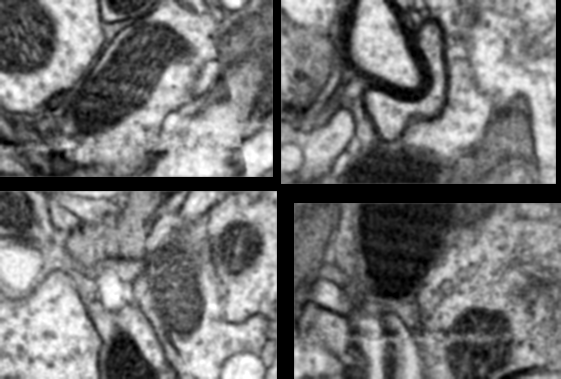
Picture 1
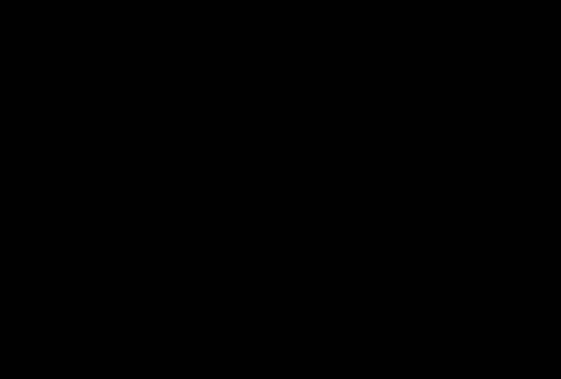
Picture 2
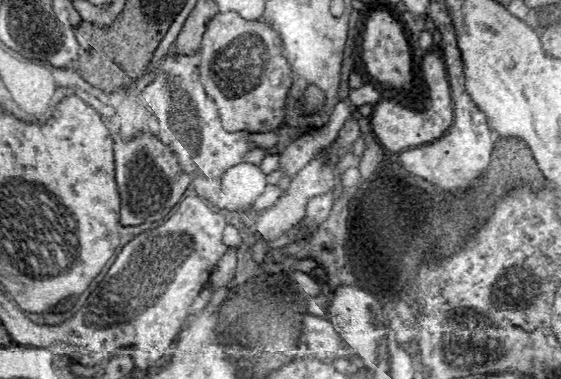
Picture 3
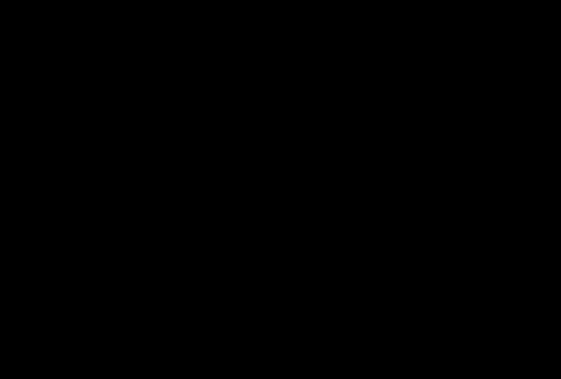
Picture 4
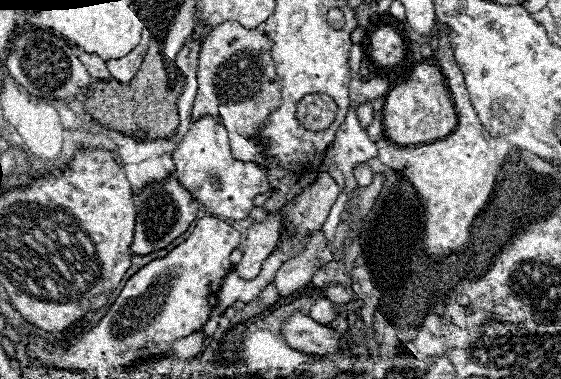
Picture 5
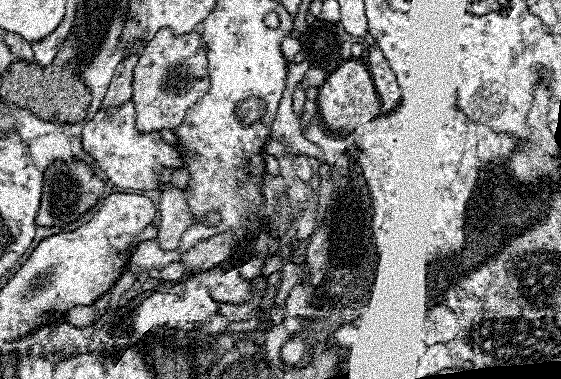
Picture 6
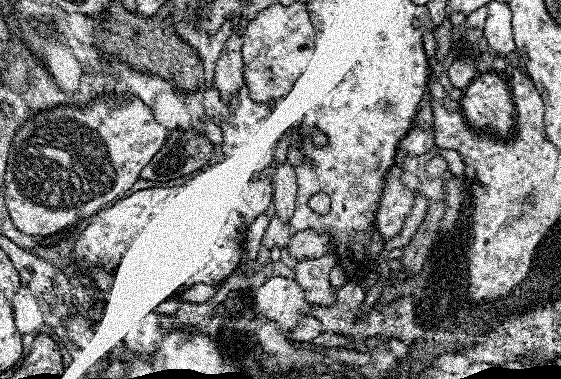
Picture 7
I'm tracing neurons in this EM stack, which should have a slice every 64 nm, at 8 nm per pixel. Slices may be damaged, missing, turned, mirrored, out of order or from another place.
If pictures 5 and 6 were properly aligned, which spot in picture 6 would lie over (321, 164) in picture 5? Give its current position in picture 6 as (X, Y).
(257, 163)

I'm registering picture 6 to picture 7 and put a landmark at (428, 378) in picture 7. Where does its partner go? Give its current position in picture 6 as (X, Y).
(327, 354)

